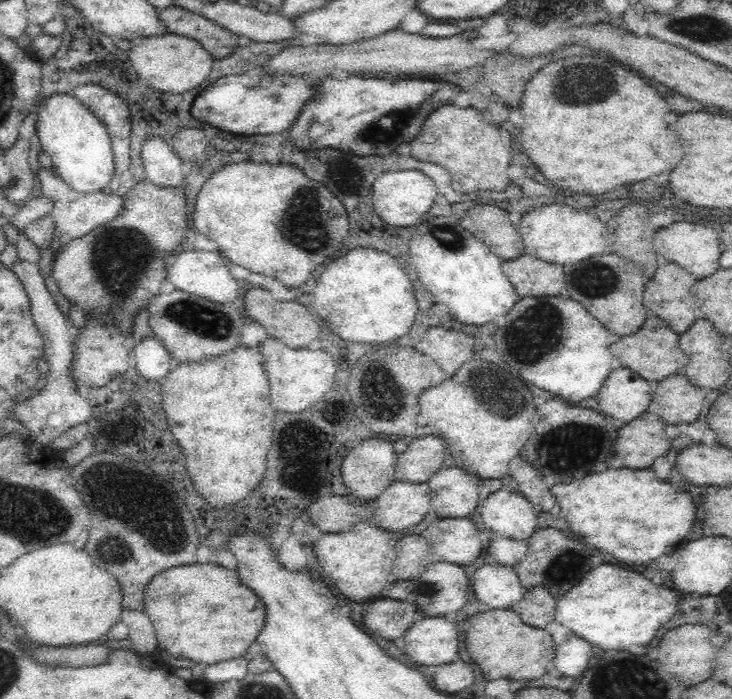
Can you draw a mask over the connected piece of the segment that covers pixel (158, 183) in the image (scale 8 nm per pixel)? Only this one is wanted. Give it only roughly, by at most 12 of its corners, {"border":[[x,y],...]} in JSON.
{"border":[[172,141],[142,144],[144,176],[160,188],[179,188],[183,160]]}

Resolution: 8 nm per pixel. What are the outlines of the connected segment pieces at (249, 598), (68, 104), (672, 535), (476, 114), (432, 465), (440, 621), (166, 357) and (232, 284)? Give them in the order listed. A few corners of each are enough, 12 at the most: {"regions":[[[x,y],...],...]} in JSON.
{"regions":[[[212,563],[158,572],[143,611],[159,650],[244,656],[265,604]],[[72,93],[35,120],[41,148],[76,192],[116,172],[105,124]],[[651,468],[555,484],[568,534],[626,564],[688,536],[696,506]],[[434,108],[414,158],[450,171],[459,195],[503,192],[508,130],[482,110]],[[412,438],[397,455],[395,480],[430,480],[442,466],[444,440]],[[418,618],[403,651],[418,665],[458,659],[458,628]],[[156,337],[138,342],[132,361],[142,377],[163,382],[175,365]],[[186,250],[167,263],[182,292],[231,304],[239,281],[220,252]]]}

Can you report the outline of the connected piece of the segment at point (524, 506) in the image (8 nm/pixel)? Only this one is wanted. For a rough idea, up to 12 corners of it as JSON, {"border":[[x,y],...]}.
{"border":[[515,487],[480,504],[491,536],[527,541],[537,509]]}

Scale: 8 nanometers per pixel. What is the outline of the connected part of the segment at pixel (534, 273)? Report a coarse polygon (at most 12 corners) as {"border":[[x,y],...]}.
{"border":[[526,253],[501,262],[524,296],[560,296],[563,267]]}

